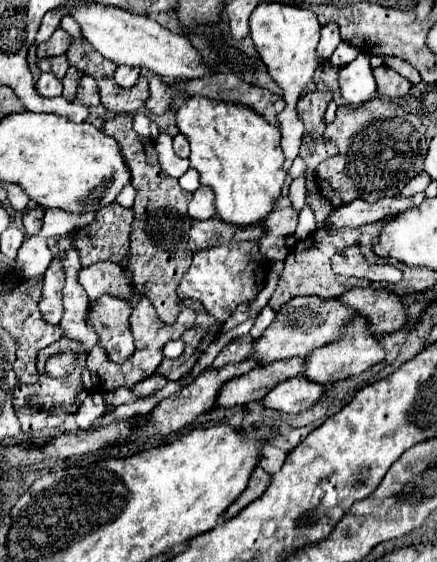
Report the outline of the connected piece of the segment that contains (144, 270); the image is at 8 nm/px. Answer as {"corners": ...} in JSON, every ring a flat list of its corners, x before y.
{"corners":[[117,115,105,121,103,133,113,137,131,169,131,185,137,191,133,205,133,227,131,227,131,253,127,259,127,271,137,291,141,291,155,307,161,317,161,303,189,303,189,299,177,297,177,287,191,265,191,253,187,251,187,231,193,219,187,213,187,205,193,193,179,187,175,177,161,171,157,149,153,141,141,137,131,129,131,115]]}

